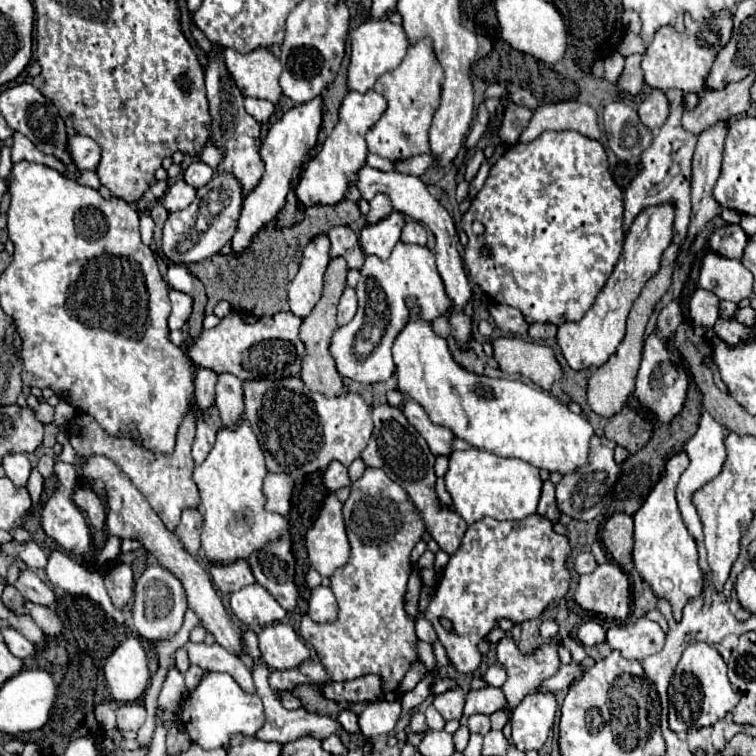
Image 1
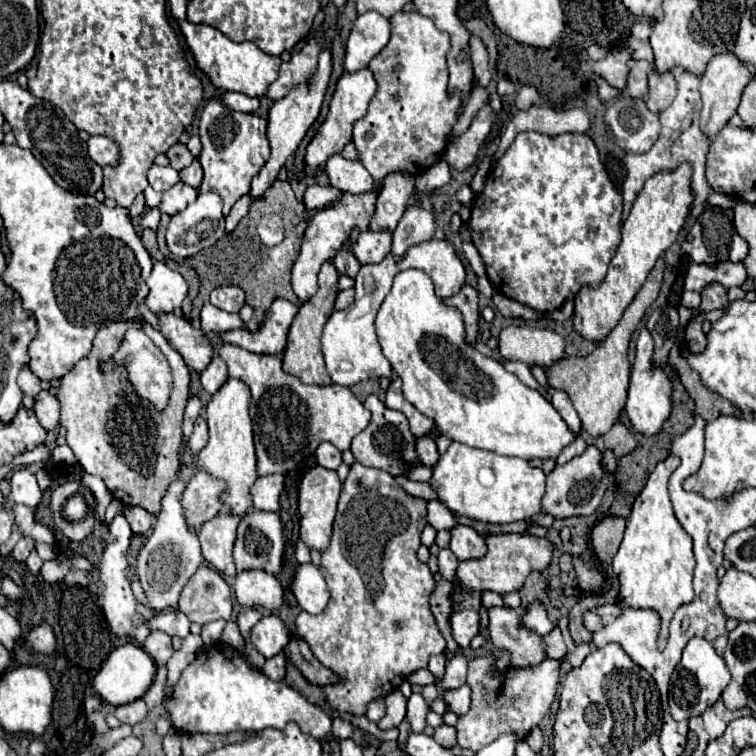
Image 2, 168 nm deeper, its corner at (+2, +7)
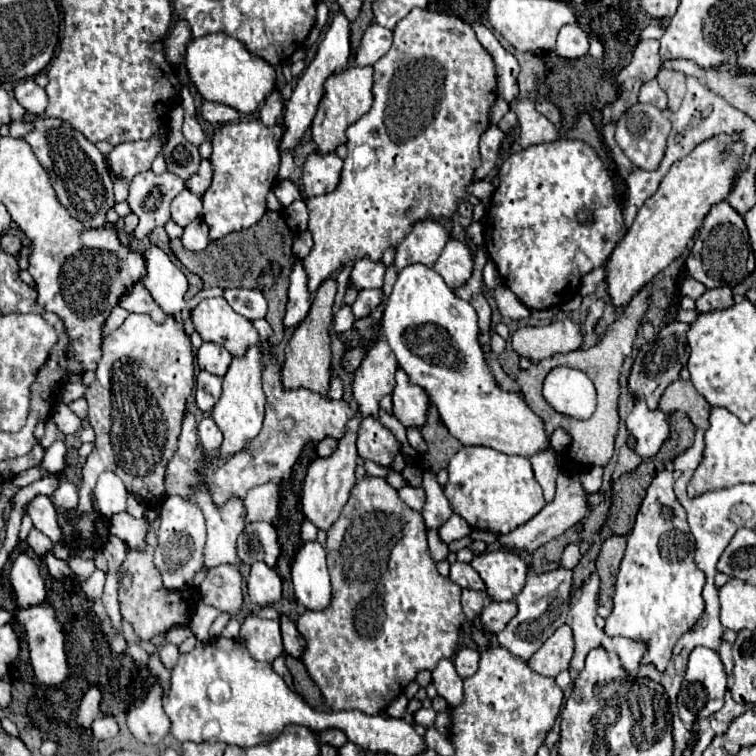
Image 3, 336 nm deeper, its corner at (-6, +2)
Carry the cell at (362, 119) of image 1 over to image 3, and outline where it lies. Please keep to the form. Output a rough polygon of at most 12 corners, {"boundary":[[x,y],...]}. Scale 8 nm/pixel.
{"boundary":[[343,68],[323,86],[311,130],[321,154],[373,104],[373,68]]}

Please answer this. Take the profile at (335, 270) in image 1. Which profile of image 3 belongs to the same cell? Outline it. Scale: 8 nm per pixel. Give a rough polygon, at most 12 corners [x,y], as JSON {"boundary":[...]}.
{"boundary":[[325,280],[285,346],[285,390],[329,390],[333,298]]}

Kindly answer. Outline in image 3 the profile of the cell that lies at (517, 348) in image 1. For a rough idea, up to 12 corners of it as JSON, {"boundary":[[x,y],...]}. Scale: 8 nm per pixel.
{"boundary":[[577,322],[519,328],[513,350],[531,362],[573,352],[583,342]]}

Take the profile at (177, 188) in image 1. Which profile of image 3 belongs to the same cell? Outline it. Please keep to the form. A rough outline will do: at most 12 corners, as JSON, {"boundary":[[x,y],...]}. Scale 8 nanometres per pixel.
{"boundary":[[183,190],[171,202],[171,218],[187,226],[201,216],[201,198]]}

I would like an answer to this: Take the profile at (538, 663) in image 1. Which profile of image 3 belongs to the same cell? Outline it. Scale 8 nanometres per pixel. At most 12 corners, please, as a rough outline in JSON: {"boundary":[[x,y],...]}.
{"boundary":[[489,602],[481,624],[489,634],[505,628],[517,614],[513,602]]}

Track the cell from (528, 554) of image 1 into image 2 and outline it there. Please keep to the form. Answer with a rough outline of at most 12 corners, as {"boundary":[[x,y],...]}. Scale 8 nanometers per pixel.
{"boundary":[[529,533],[487,535],[487,553],[459,561],[449,625],[467,649],[481,595],[519,591],[545,571],[553,545]]}

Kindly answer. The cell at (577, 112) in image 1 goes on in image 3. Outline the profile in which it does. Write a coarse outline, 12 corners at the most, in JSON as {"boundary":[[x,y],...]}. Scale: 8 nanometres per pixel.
{"boundary":[[519,98],[519,120],[523,148],[559,138],[559,130],[537,112],[535,100]]}

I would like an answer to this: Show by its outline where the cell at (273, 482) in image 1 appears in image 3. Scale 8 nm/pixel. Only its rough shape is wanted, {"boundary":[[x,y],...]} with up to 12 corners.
{"boundary":[[261,484],[243,498],[245,522],[277,518],[279,488]]}

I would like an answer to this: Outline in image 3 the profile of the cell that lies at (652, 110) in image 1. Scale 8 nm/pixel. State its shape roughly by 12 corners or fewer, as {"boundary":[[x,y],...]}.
{"boundary":[[661,68],[657,82],[677,110],[685,96],[685,74]]}

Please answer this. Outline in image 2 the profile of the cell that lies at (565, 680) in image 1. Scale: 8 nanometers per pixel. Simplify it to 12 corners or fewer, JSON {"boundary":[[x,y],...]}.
{"boundary":[[557,659],[489,675],[469,663],[469,713],[459,747],[479,751],[501,733],[527,735],[555,699]]}

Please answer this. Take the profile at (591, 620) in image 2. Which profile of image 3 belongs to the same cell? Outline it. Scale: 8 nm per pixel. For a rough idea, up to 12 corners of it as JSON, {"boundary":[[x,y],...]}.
{"boundary":[[647,488],[627,536],[607,636],[667,668],[703,614],[705,574],[673,494]]}

